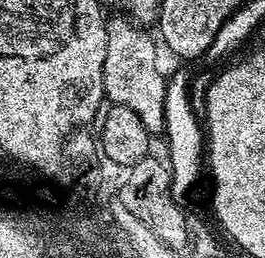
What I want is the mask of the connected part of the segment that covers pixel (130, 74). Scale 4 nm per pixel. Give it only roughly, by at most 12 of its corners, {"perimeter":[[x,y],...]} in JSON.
{"perimeter":[[107,24],[104,97],[164,133],[166,77],[146,29]]}

